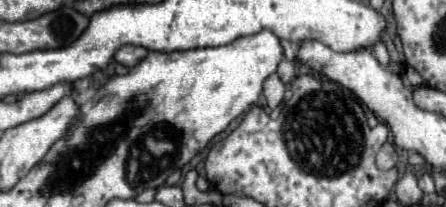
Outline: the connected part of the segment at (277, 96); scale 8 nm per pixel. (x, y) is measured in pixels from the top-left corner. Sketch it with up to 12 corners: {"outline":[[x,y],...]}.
{"outline":[[276,73],[264,81],[264,97],[274,109],[284,97],[284,85]]}

